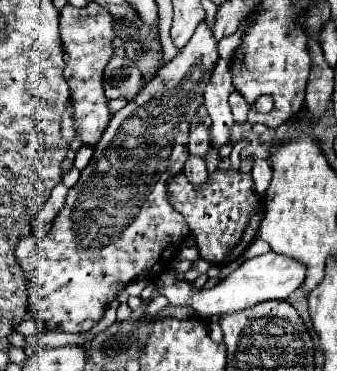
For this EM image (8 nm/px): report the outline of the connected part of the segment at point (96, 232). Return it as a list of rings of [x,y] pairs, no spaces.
[[[204,21],[196,33],[192,35],[190,43],[170,61],[166,63],[166,67],[162,67],[162,71],[150,79],[146,83],[146,87],[132,99],[128,101],[128,105],[124,109],[120,109],[118,113],[112,115],[112,121],[110,125],[106,127],[102,139],[98,141],[98,145],[94,147],[94,155],[90,159],[90,163],[86,165],[86,169],[80,173],[80,179],[78,183],[68,191],[68,197],[66,197],[66,205],[62,207],[62,211],[58,213],[58,217],[54,219],[54,225],[52,229],[46,233],[46,237],[42,237],[36,245],[36,249],[30,253],[30,263],[32,263],[32,269],[26,273],[26,279],[28,279],[28,303],[30,303],[30,311],[34,315],[36,321],[44,323],[50,331],[66,331],[66,333],[86,333],[90,331],[96,323],[100,323],[100,319],[104,317],[104,311],[108,307],[110,301],[116,299],[118,291],[122,291],[136,275],[158,275],[162,269],[164,269],[164,259],[168,263],[168,259],[174,259],[180,245],[184,243],[184,239],[188,237],[190,229],[188,229],[188,223],[186,219],[174,211],[174,207],[170,205],[170,199],[168,199],[168,185],[170,185],[170,179],[174,179],[174,175],[182,173],[184,171],[184,165],[188,161],[188,135],[190,135],[190,127],[192,127],[192,121],[194,121],[194,115],[198,111],[198,107],[202,105],[202,95],[204,95],[204,89],[206,89],[206,83],[210,81],[210,75],[218,63],[220,55],[218,55],[218,41],[212,33],[212,29],[208,27],[208,23]]]

